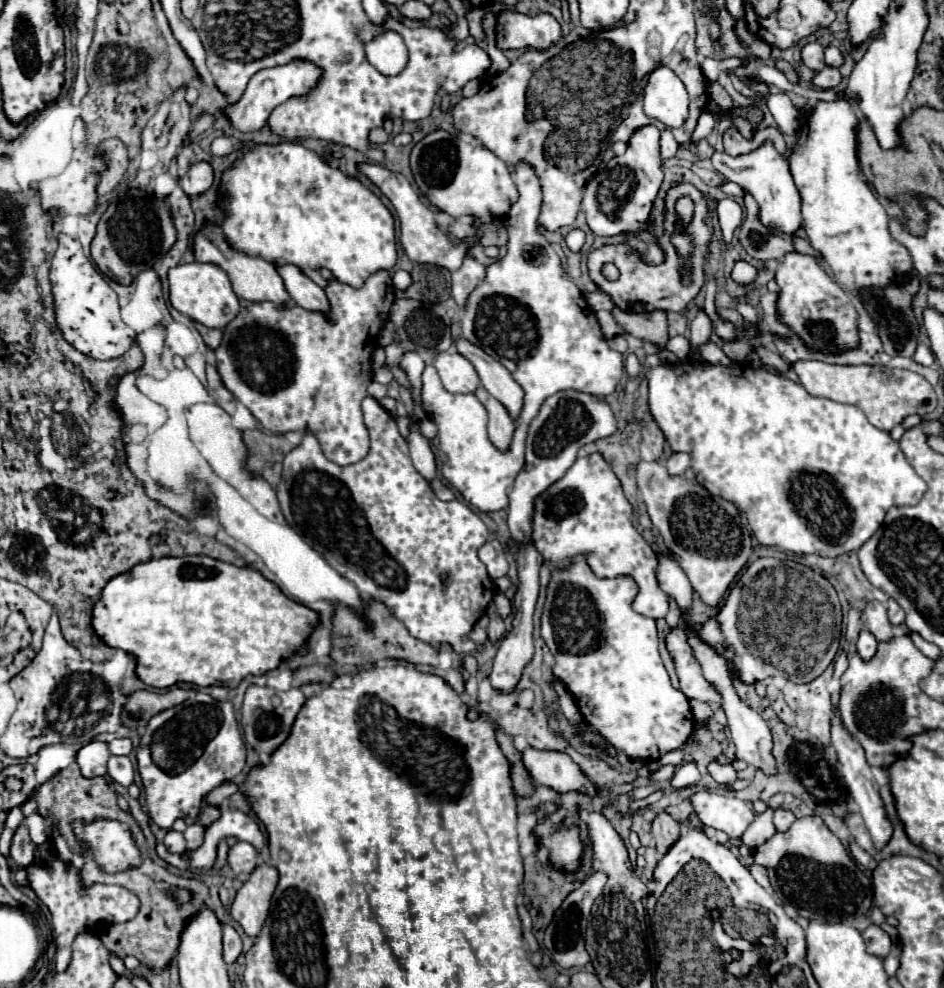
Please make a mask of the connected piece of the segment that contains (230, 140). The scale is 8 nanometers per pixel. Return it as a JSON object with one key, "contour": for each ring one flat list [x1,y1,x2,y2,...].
{"contour":[[218,137,212,143,212,153,220,155,220,157,228,155,232,151,238,151,238,149,242,149,242,143,236,137]]}

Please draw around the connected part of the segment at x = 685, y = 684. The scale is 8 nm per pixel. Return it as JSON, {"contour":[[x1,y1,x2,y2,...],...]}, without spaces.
{"contour":[[682,627,672,629,672,633,666,637,666,643,668,643,668,651,672,653,674,663,676,663,676,673,680,679,680,691,688,699,698,699,704,703,720,701,714,687,700,673,700,665,694,659,692,649,688,647,686,631]]}

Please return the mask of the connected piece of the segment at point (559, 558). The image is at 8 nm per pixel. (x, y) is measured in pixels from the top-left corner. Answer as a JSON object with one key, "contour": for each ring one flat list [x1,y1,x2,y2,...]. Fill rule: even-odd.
{"contour":[[594,453,588,457,580,457,574,461,574,465,566,471,566,475,556,481,552,487,548,487,538,499,534,509,534,521,532,521,532,541,538,547,544,561,554,561,558,567,570,563,570,559,578,553,588,555,588,565,598,577,618,577,618,575,630,575,638,583,638,595,632,603,634,611,652,617,662,619,668,613,668,595,656,585,656,557,650,547,650,543,634,529,632,525,632,505,622,493,620,481,612,473,610,465,604,461,602,455]]}

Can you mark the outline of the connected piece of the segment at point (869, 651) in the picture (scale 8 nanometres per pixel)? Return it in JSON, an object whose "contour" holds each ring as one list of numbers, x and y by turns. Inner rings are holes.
{"contour":[[862,629,860,631,860,639,858,639,858,653,864,661,872,659,874,653,876,653,876,647,878,647,878,641,876,637,868,631,868,629]]}

